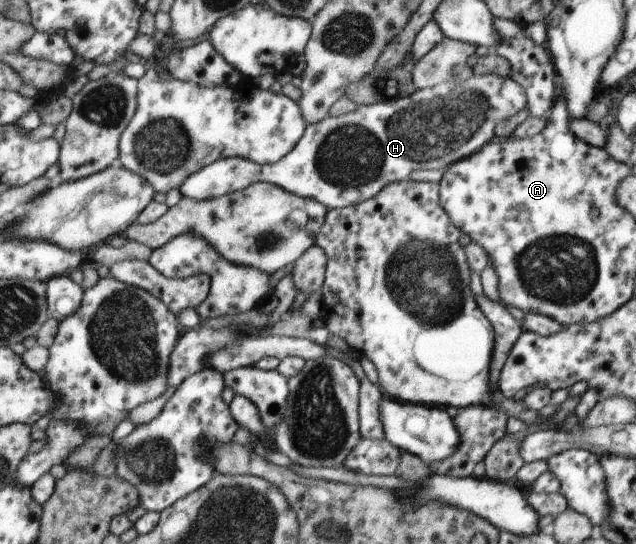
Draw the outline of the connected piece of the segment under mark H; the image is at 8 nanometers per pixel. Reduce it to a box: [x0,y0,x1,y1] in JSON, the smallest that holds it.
[180,74,527,210]

